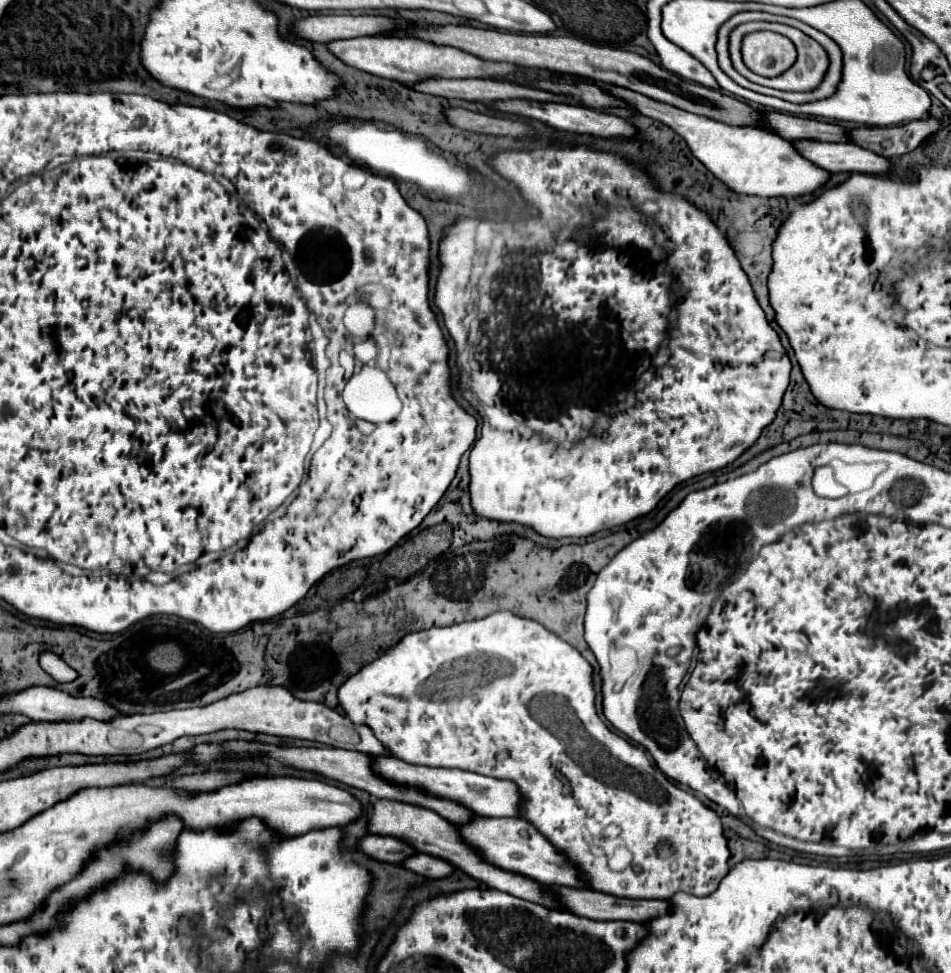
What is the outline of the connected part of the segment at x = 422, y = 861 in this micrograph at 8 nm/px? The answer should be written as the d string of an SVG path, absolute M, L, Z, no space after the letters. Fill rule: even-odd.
M416 854L408 860L404 860L402 866L420 874L420 876L424 876L424 878L430 878L430 880L448 878L456 870L450 862L444 862L440 858L432 858L430 854Z

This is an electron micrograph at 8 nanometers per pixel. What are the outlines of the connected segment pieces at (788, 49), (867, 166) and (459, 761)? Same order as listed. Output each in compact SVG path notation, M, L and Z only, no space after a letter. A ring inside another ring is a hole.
M752 32L742 40L742 58L752 72L774 78L796 62L796 48L776 32Z
M796 140L792 142L796 150L828 172L848 172L848 174L886 174L892 172L892 162L884 156L872 154L856 144L836 144L836 142L812 142Z
M494 612L492 616L486 616L482 620L462 622L448 628L428 628L420 632L406 634L394 648L390 648L382 658L374 660L372 664L366 664L358 674L350 676L338 690L338 700L342 708L346 710L348 718L352 718L354 724L366 724L372 728L374 736L400 760L408 764L422 764L422 766L442 766L442 768L460 768L470 770L476 774L492 776L492 778L504 778L512 780L520 786L520 794L524 798L522 816L532 822L556 848L568 854L572 862L580 864L580 870L588 878L590 886L594 890L616 894L620 898L652 898L652 900L670 900L678 892L688 892L694 896L708 896L712 890L718 888L720 880L728 874L728 846L726 838L722 834L722 822L720 818L706 808L696 796L676 788L664 774L660 774L654 764L650 762L648 754L640 746L632 746L626 738L614 734L608 730L608 726L600 720L594 708L594 690L592 690L592 666L580 656L578 650L574 650L570 644L560 640L556 634L548 632L544 626L540 626L534 620L518 618L512 612ZM564 704L564 710L560 714L558 706ZM616 824L620 826L622 834L616 840L606 840L602 836L604 828ZM662 844L668 846L666 854L662 854ZM616 846L626 846L632 852L632 864L624 868L622 872L614 872L608 868L608 854Z

